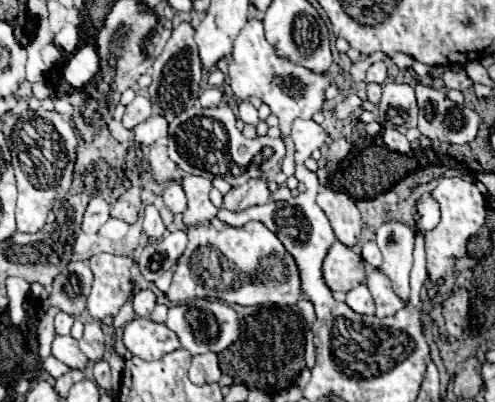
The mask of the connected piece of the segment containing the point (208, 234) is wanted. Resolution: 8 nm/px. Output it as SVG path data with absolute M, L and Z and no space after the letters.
M185 175L181 187L189 199L189 207L183 213L189 245L167 291L171 303L209 297L237 305L295 305L301 299L297 265L275 233L259 221L245 223L243 227L221 223L215 217L217 209L209 201L209 179Z

